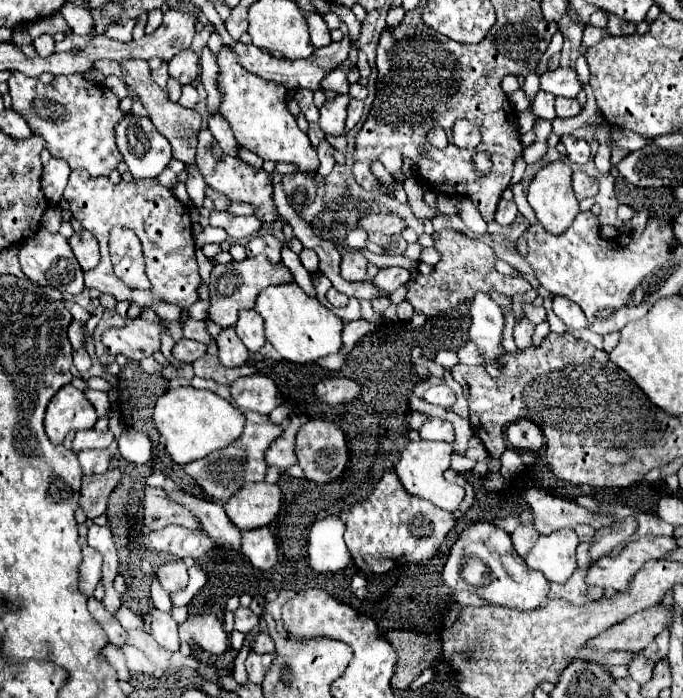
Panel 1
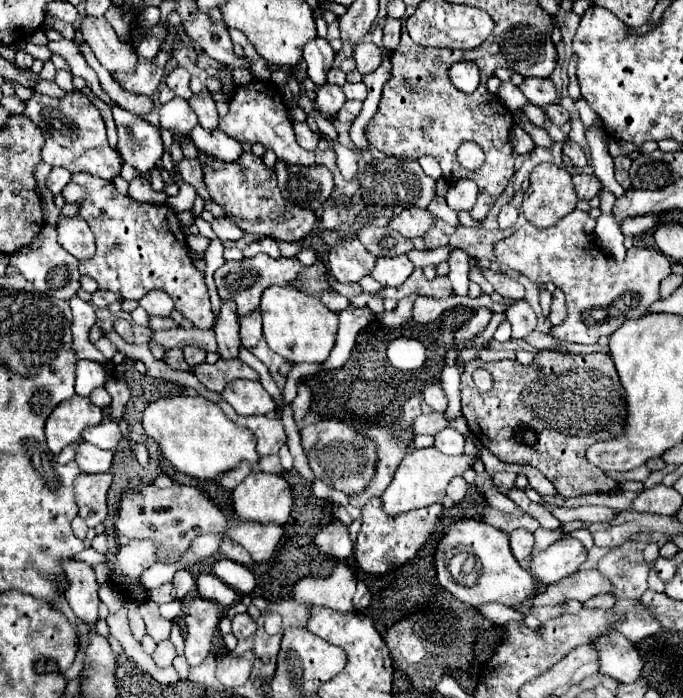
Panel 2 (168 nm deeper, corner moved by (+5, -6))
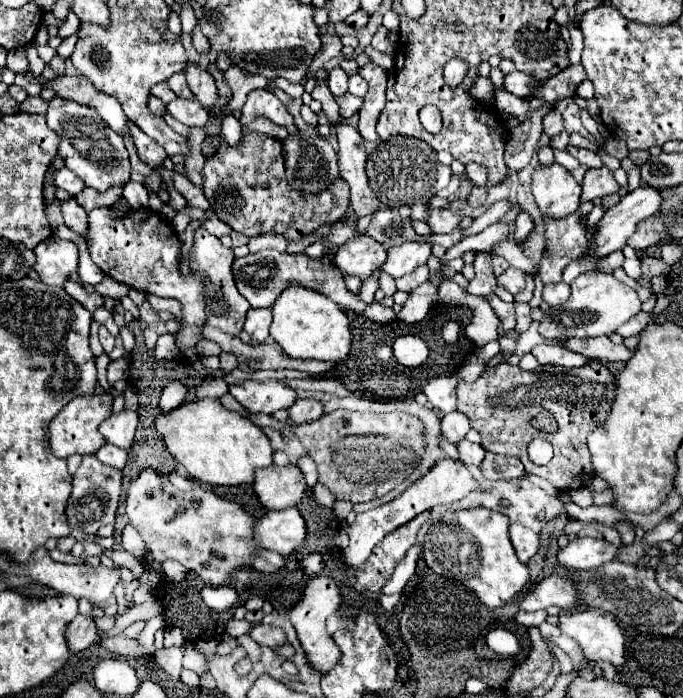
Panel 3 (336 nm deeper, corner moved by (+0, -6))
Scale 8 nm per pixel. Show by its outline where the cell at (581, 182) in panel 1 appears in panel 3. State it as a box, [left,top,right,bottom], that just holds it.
[581,168,619,200]

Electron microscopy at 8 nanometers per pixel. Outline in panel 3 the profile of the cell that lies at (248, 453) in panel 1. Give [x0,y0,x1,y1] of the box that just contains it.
[289,400,323,424]

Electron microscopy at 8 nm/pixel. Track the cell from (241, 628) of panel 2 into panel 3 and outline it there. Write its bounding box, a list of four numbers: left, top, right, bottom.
[249,624,285,646]

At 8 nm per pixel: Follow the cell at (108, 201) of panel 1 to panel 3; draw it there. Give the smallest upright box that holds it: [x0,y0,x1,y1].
[87,208,207,326]

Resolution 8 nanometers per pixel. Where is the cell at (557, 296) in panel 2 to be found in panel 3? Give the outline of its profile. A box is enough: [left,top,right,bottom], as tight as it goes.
[543,282,571,308]

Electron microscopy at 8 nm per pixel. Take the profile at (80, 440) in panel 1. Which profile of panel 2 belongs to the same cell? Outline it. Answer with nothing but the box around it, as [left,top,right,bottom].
[84,418,122,450]

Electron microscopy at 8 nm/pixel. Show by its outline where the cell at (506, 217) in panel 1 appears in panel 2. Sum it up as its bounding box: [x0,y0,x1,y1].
[498,204,518,230]

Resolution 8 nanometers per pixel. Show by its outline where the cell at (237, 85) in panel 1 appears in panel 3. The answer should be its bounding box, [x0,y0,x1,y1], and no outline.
[241,90,297,134]

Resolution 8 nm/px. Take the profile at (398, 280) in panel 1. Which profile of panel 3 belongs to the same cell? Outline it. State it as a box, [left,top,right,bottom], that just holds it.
[375,242,431,278]

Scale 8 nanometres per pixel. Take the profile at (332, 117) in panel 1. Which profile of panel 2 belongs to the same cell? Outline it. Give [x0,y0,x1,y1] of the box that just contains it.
[316,84,346,118]

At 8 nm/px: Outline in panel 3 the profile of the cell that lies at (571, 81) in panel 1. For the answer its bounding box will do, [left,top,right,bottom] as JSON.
[505,72,537,98]

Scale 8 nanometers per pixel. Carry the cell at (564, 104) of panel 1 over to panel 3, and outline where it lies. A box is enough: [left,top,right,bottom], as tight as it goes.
[543,108,565,136]

